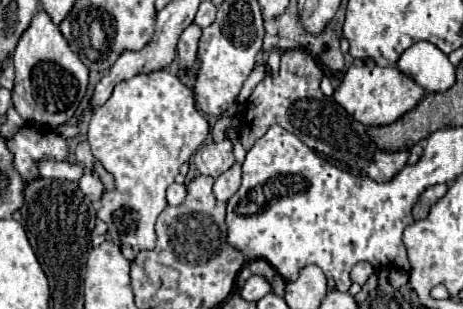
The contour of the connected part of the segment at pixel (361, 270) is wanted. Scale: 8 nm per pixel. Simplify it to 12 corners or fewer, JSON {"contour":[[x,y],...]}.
{"contour":[[363,262],[351,268],[351,280],[363,286],[375,268]]}

